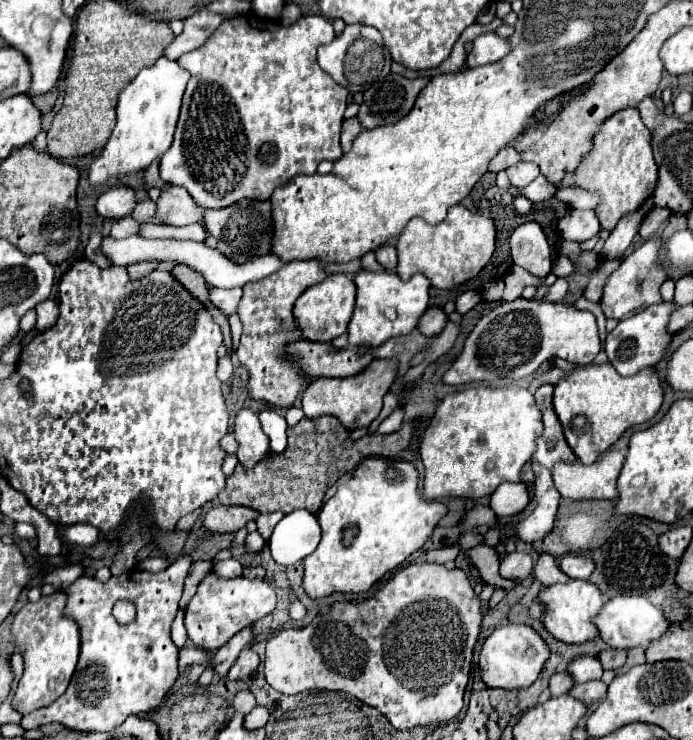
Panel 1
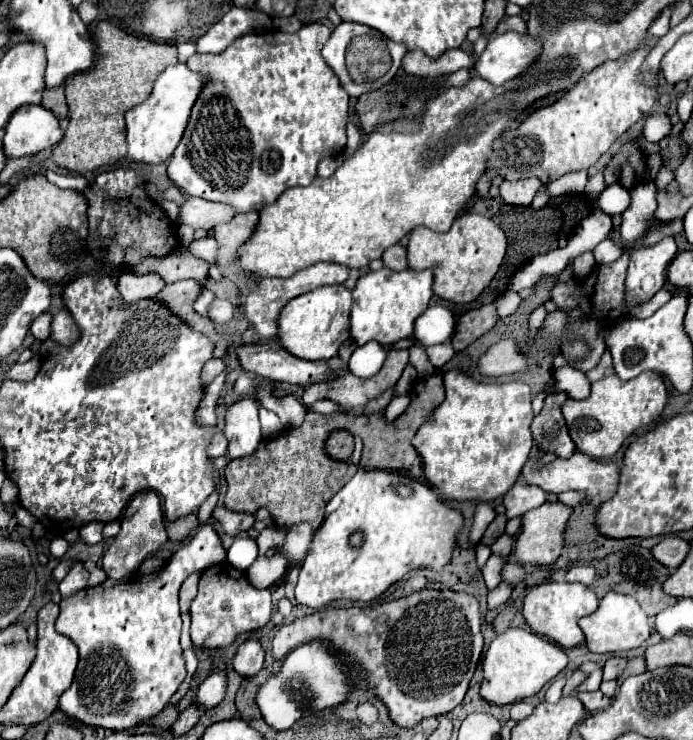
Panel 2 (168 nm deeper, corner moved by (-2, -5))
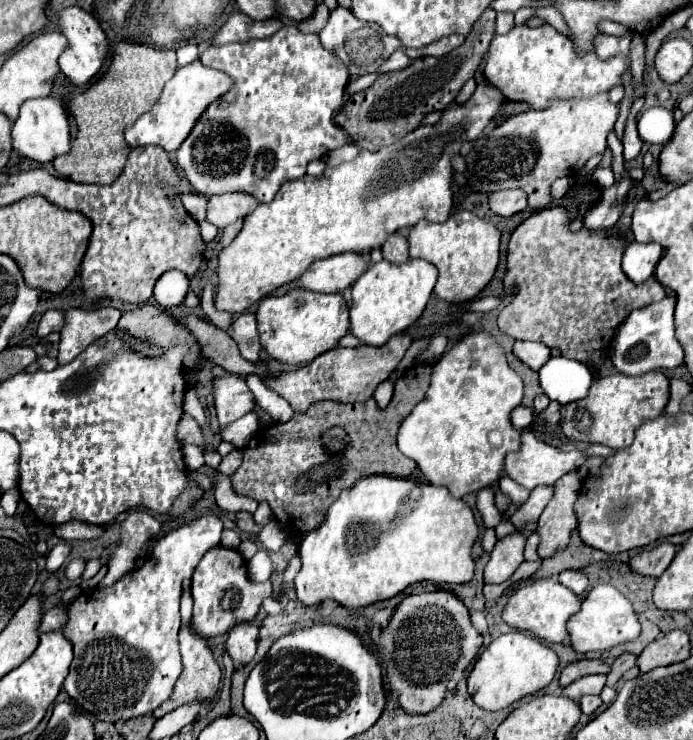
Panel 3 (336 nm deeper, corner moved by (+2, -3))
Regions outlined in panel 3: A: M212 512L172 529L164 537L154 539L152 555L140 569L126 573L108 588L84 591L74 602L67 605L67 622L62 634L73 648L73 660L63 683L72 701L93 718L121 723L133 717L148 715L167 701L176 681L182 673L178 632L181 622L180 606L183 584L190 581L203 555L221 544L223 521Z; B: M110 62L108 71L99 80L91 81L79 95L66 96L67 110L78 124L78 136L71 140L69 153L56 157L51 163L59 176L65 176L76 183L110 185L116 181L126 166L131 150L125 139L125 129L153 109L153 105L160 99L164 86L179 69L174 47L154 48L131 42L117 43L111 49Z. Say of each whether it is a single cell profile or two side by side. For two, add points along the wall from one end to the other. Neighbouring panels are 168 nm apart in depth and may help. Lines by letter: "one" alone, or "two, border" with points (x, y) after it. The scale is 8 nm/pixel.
A: one
B: one

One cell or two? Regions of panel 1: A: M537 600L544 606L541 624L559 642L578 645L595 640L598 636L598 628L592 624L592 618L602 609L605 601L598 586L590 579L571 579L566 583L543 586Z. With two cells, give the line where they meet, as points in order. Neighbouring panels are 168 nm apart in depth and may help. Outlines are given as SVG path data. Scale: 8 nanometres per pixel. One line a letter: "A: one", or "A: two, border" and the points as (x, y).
A: one

